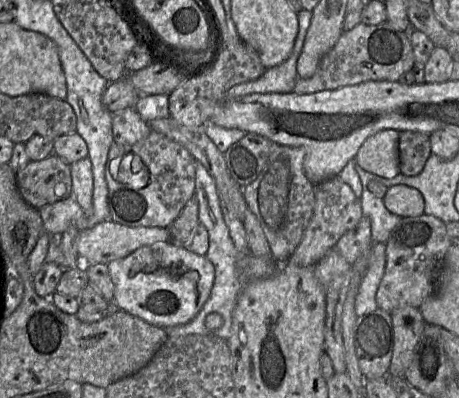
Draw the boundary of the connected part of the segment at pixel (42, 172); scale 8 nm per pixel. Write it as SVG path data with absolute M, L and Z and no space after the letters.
M55 153L39 161L30 160L23 169L16 172L16 184L21 197L32 207L40 209L70 197L72 193L70 164Z

